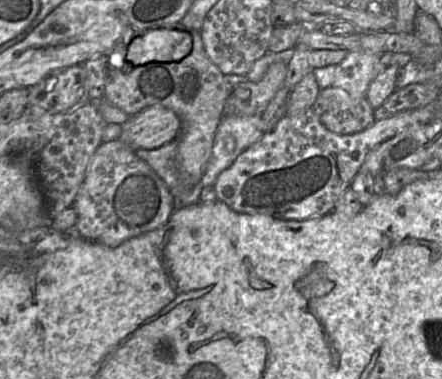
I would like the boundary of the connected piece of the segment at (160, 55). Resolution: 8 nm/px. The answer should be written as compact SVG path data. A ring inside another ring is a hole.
M154 28L137 35L127 50L133 65L175 62L186 57L193 45L190 32L173 28Z

